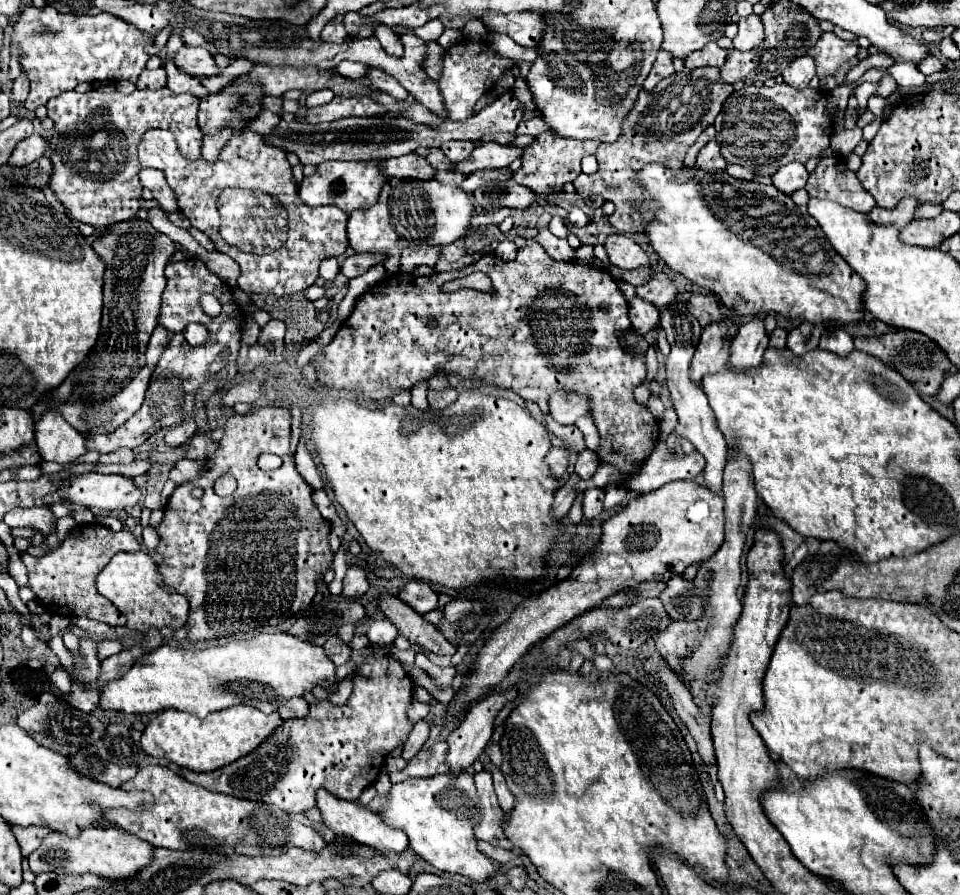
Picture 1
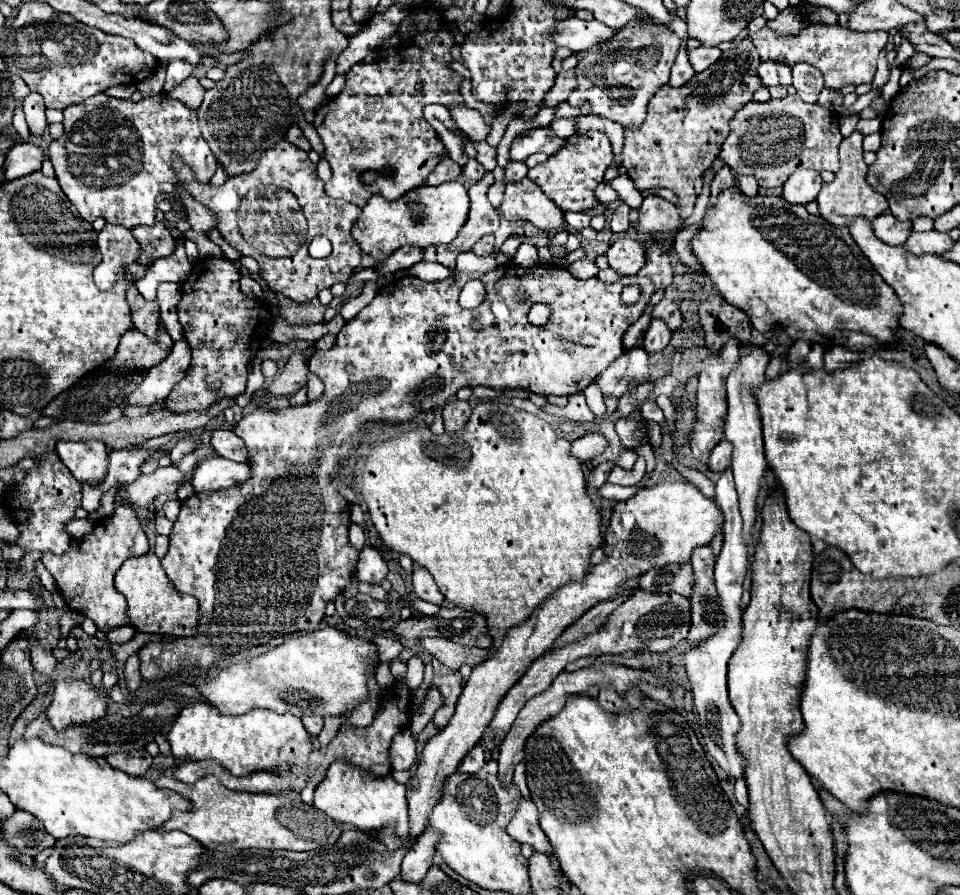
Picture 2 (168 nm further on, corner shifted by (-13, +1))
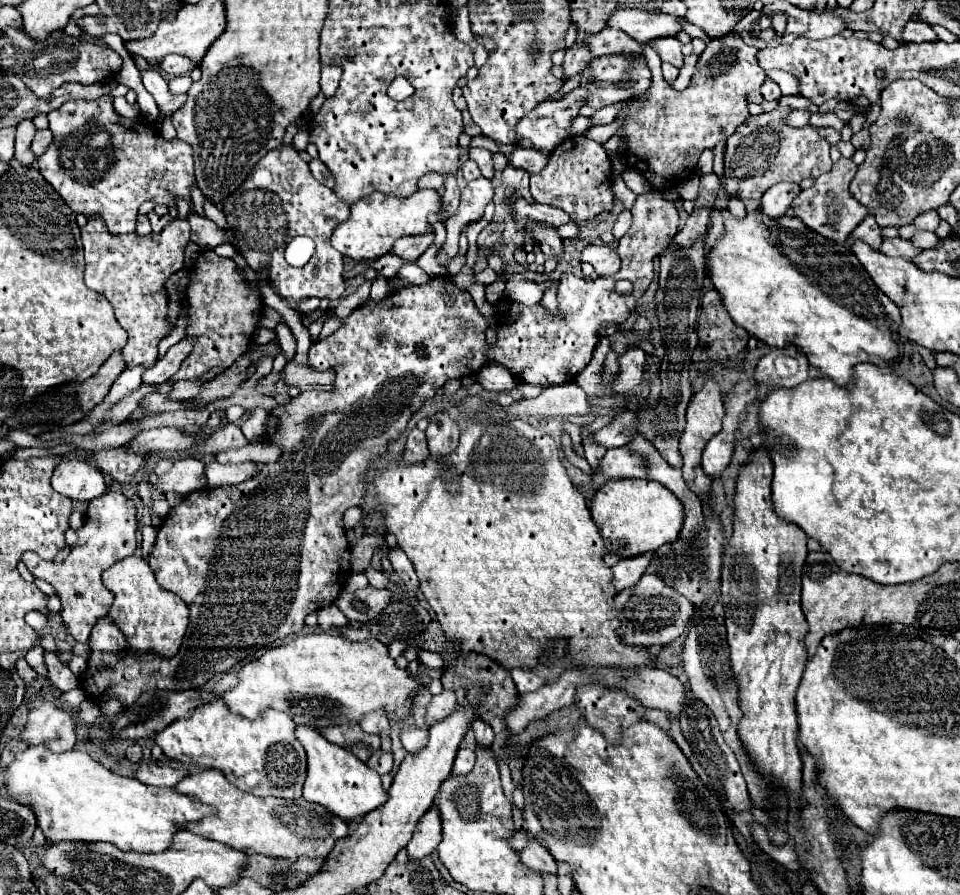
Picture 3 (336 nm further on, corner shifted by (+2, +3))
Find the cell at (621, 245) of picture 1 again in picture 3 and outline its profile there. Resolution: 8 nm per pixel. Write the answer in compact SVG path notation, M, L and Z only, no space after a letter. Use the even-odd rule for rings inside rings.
M587 245L581 253L581 263L591 263L601 277L615 275L621 269L621 259L609 245Z

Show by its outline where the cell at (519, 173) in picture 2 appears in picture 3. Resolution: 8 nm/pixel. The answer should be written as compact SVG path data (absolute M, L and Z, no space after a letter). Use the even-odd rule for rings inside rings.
M517 147L517 151L509 157L509 163L513 167L521 167L521 169L525 169L529 173L541 171L547 165L547 161L549 161L549 157L543 155L541 151L537 151L537 149L523 149L523 147Z

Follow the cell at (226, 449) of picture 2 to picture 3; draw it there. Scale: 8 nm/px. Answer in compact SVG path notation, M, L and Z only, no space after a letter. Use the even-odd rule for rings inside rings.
M249 443L241 449L229 449L217 455L217 463L243 463L243 461L255 461L255 463L273 463L281 455L281 447L275 443Z

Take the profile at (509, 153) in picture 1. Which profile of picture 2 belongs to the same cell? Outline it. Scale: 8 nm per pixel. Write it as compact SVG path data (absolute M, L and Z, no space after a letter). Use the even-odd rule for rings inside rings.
M548 127L532 129L514 139L508 155L510 155L510 161L526 161L534 153L554 155L562 145L564 145L564 141L554 137Z

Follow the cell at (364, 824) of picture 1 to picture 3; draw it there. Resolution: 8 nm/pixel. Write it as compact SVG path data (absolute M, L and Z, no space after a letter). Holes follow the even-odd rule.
M297 725L295 737L307 751L307 779L303 785L303 797L307 801L327 807L345 821L363 817L387 801L387 791L381 787L381 777L353 753L329 743L315 727Z

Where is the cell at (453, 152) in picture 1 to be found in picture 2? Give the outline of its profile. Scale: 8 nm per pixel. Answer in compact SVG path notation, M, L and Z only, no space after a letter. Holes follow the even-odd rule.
M480 141L480 143L474 143L478 155L476 155L476 161L486 169L486 171L494 171L496 167L496 149L490 147L486 141Z

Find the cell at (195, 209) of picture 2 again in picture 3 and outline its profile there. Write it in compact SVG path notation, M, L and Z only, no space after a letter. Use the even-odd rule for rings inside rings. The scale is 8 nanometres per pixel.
M191 213L187 221L191 223L191 241L197 243L201 249L215 249L217 245L225 243L225 231L219 229L211 219Z

